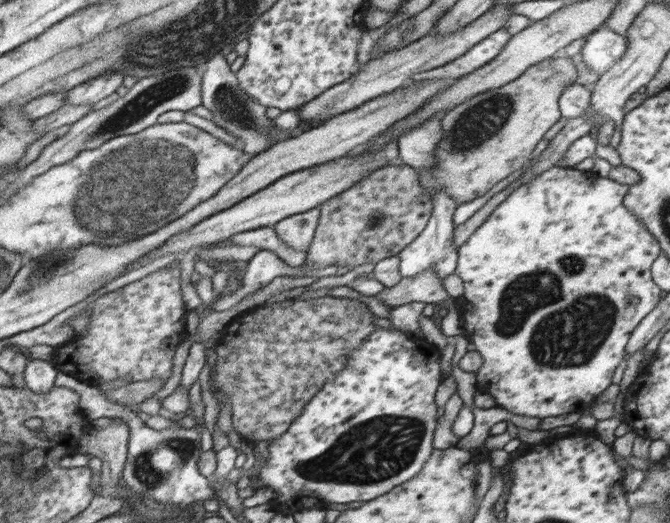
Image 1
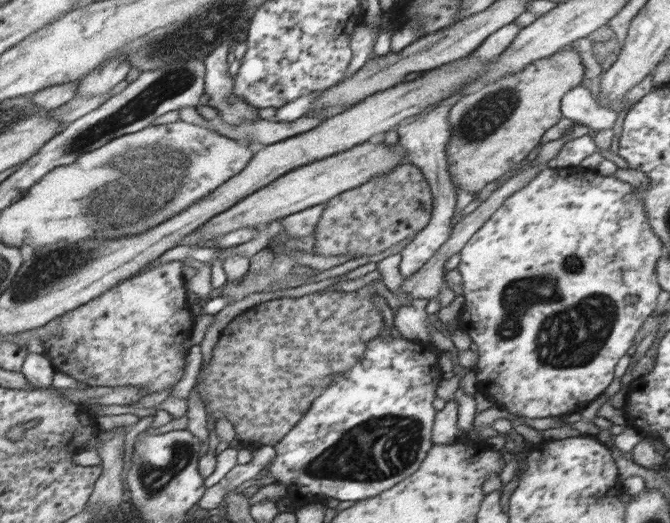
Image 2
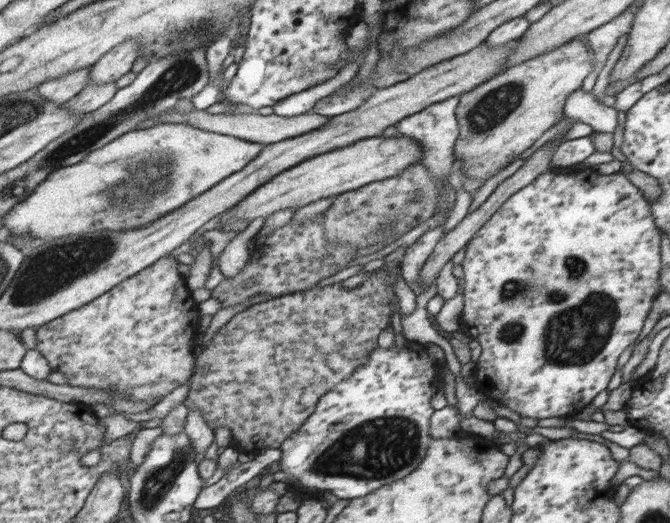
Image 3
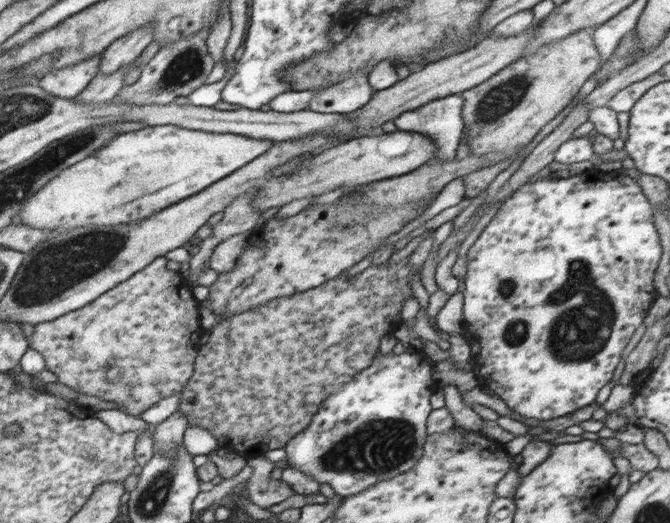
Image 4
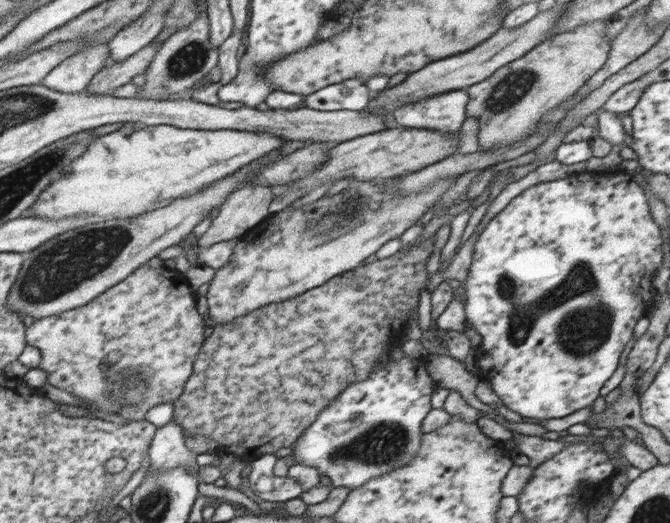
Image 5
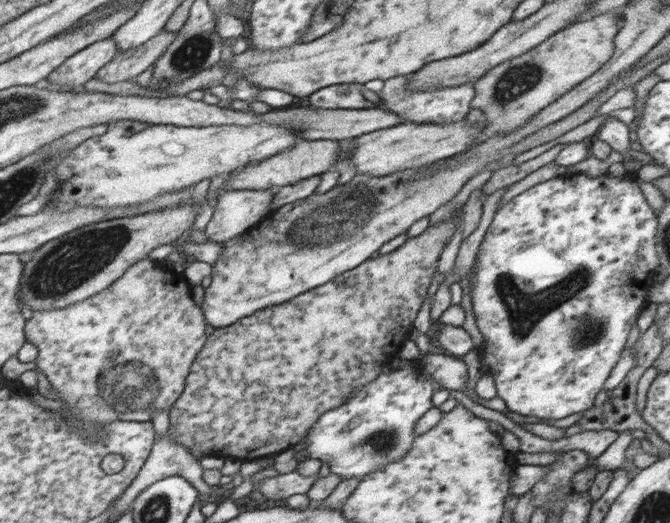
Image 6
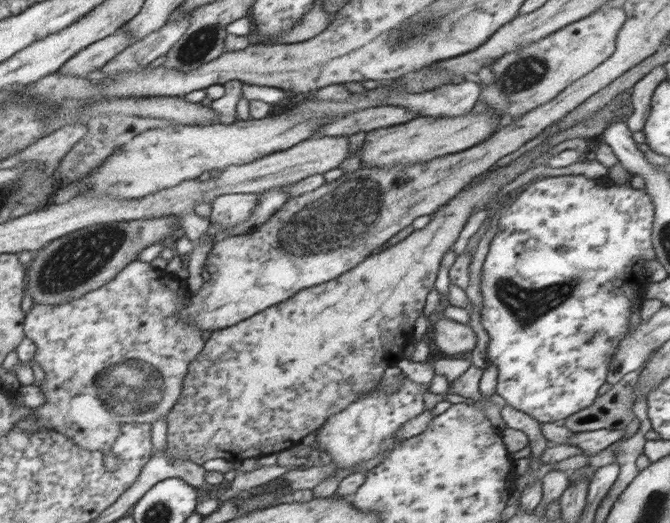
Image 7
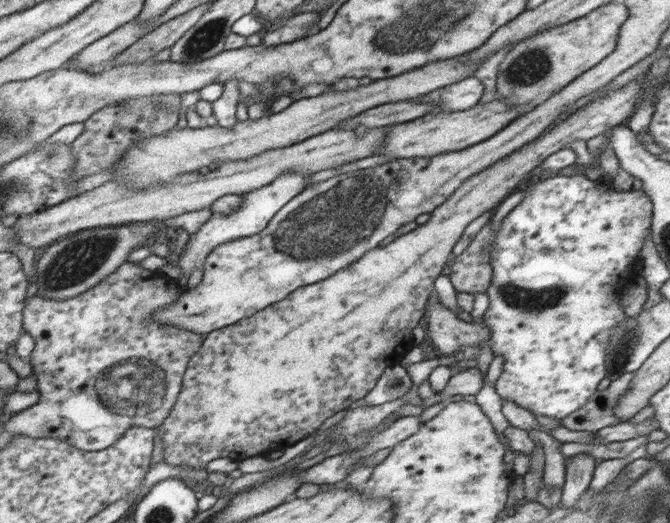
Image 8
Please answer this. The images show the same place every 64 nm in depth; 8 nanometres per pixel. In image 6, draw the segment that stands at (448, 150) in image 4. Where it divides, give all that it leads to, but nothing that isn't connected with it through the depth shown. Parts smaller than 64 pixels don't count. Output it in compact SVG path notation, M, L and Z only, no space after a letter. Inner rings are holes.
M400 74L400 76L386 79L383 88L378 93L380 96L378 105L395 112L402 123L417 122L418 124L424 124L425 122L433 122L434 124L450 124L464 119L470 112L470 103L475 95L473 83L467 82L460 86L435 88L432 92L410 92L407 89L410 77Z

